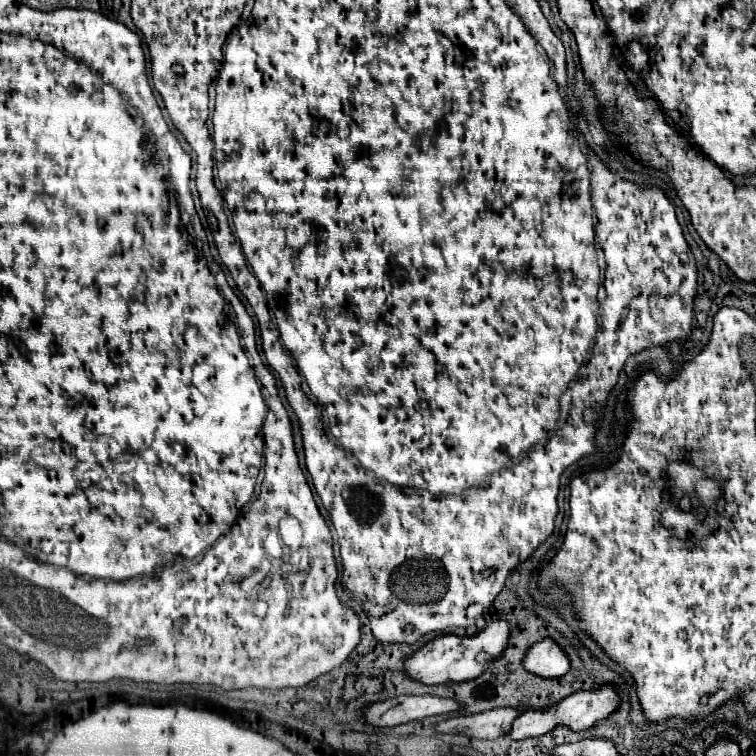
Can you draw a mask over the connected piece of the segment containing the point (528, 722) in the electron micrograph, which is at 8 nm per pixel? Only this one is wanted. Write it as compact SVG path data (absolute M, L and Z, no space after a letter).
M604 684L604 686L600 686L594 692L576 692L576 694L570 694L564 700L548 706L546 710L534 710L534 708L524 710L514 720L512 730L506 736L512 738L512 740L526 740L526 738L534 738L534 736L538 738L538 736L544 736L544 734L552 732L556 726L566 726L566 728L570 728L574 732L582 732L582 730L590 728L594 722L608 718L618 708L618 704L620 704L620 700L618 700L616 690L610 684Z

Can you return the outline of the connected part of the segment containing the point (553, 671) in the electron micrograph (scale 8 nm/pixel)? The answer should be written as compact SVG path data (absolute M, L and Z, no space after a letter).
M546 638L528 648L526 656L522 658L522 666L526 672L540 678L560 678L568 672L570 662L566 652L554 640Z

